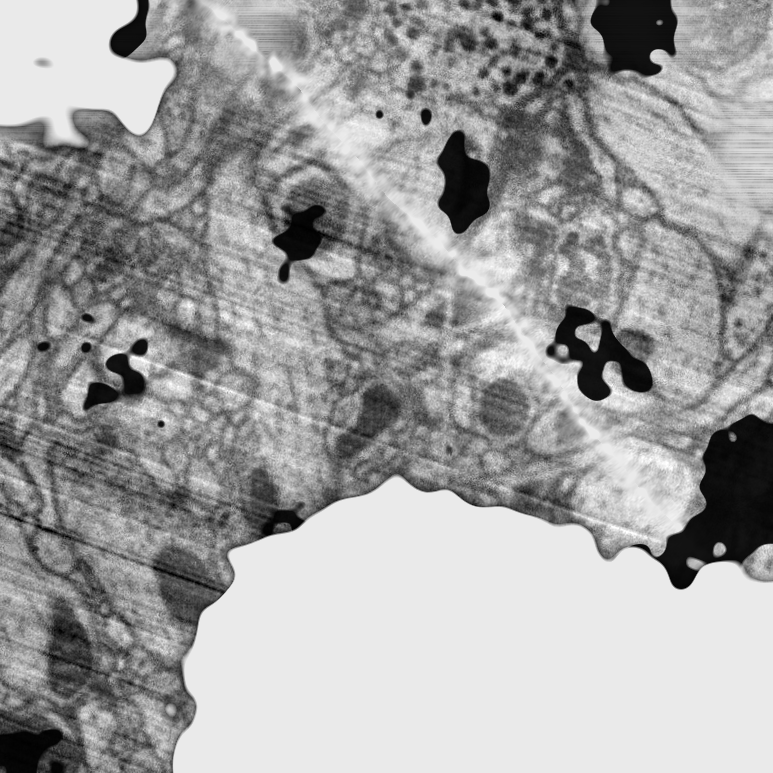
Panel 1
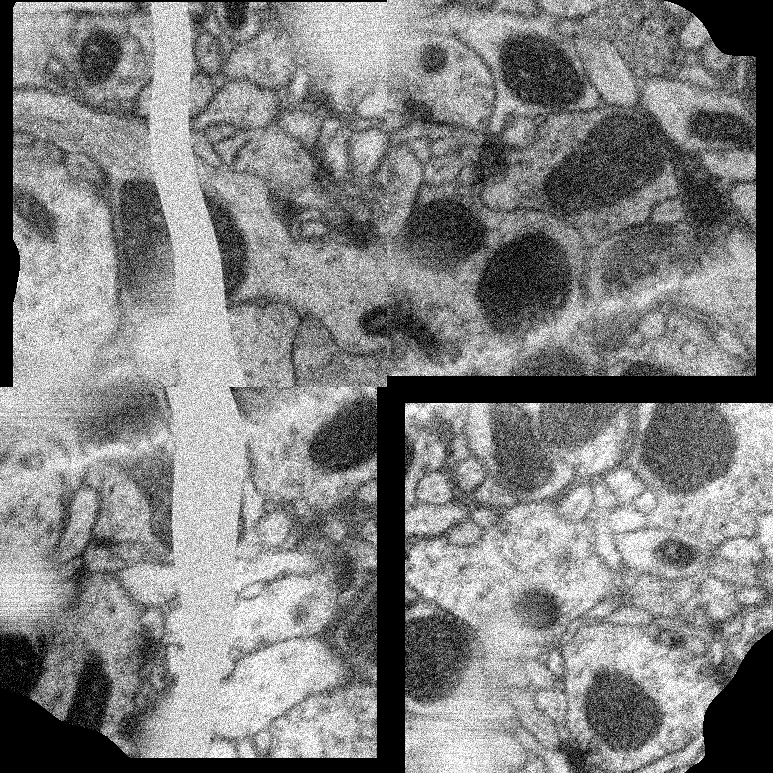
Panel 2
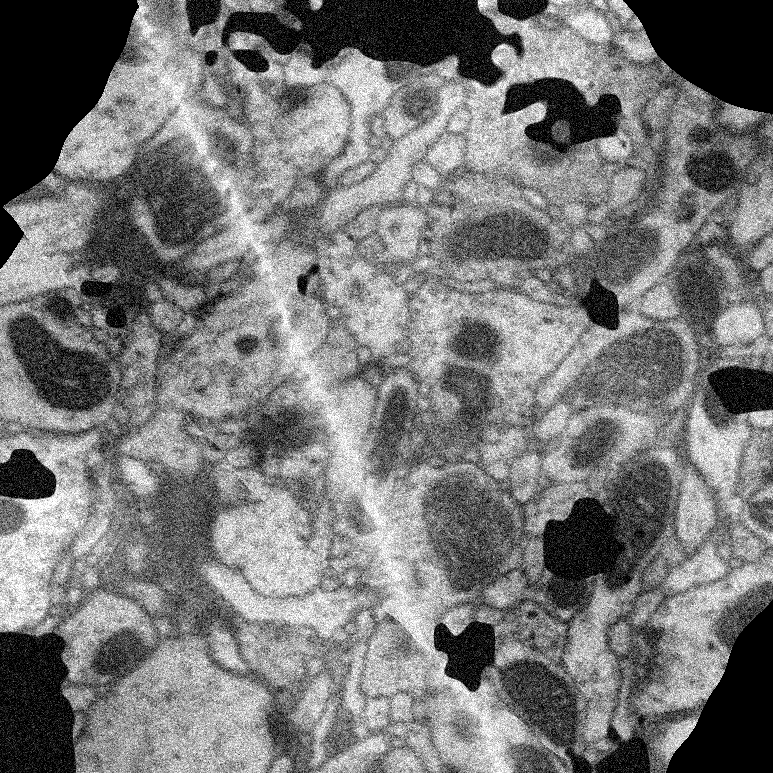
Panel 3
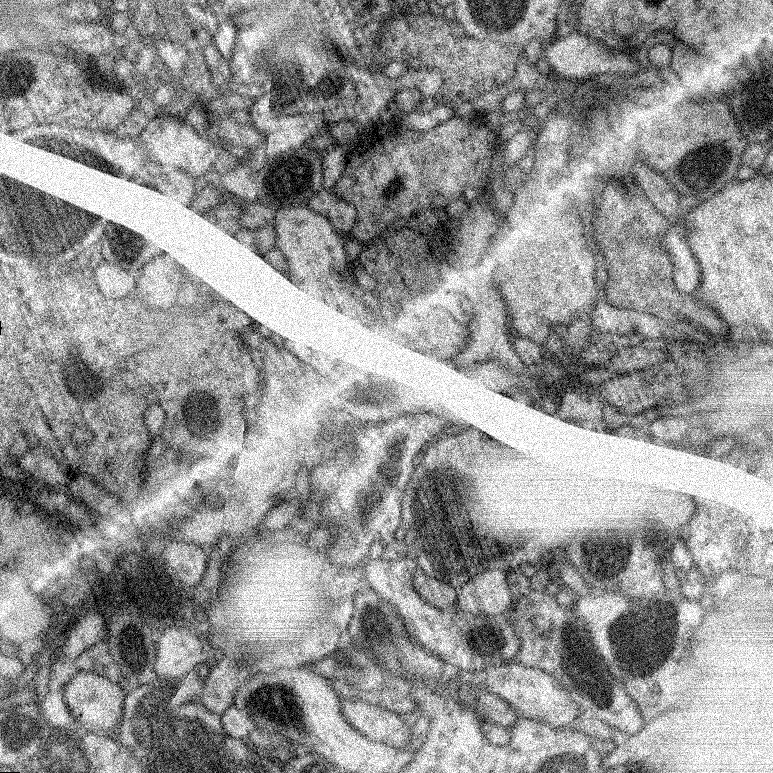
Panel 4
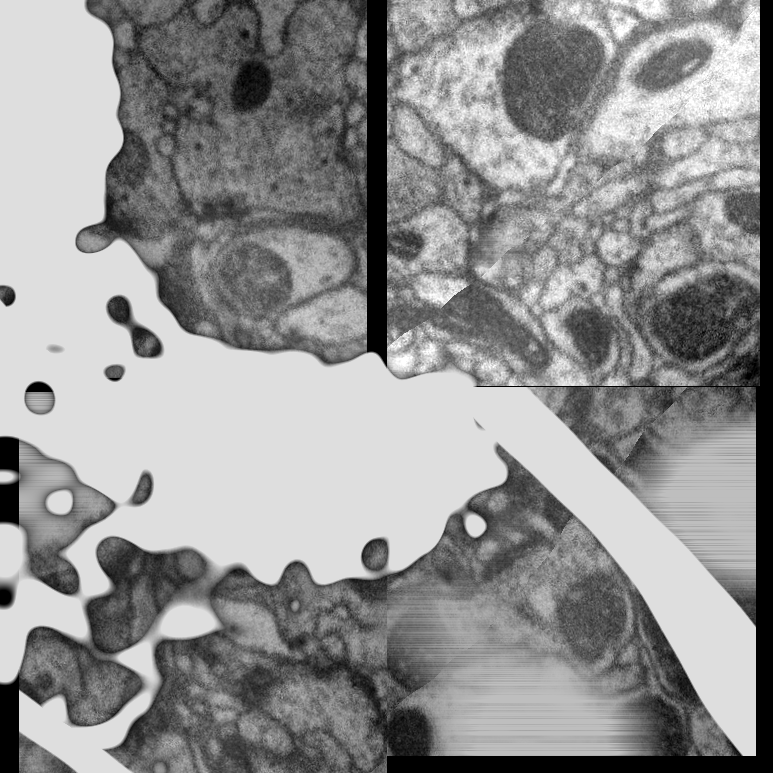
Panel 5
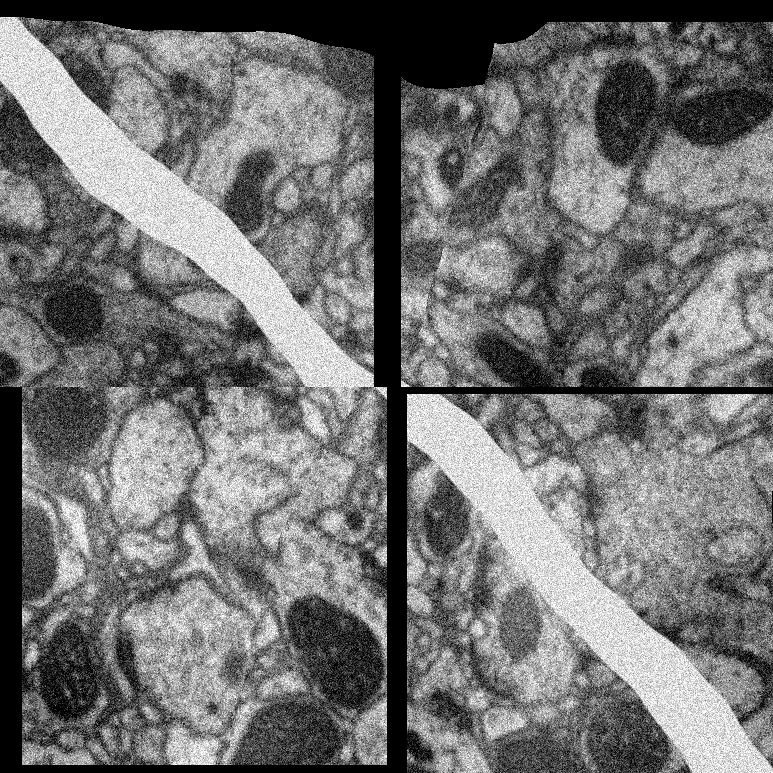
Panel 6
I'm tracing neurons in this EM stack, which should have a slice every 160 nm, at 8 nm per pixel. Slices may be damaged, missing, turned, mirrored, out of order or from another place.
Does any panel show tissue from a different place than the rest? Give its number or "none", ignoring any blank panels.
1

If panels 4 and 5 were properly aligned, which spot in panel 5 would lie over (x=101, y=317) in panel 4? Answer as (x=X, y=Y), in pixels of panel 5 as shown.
(x=221, y=40)

